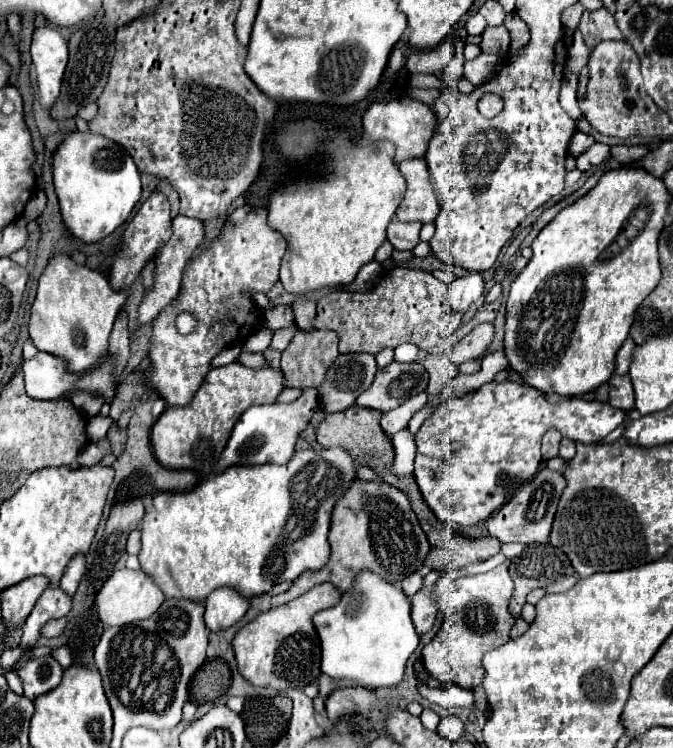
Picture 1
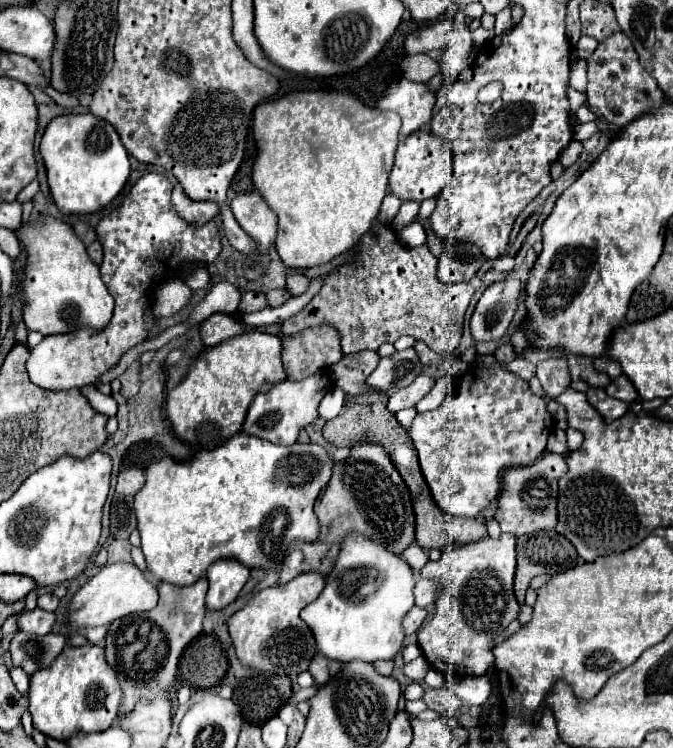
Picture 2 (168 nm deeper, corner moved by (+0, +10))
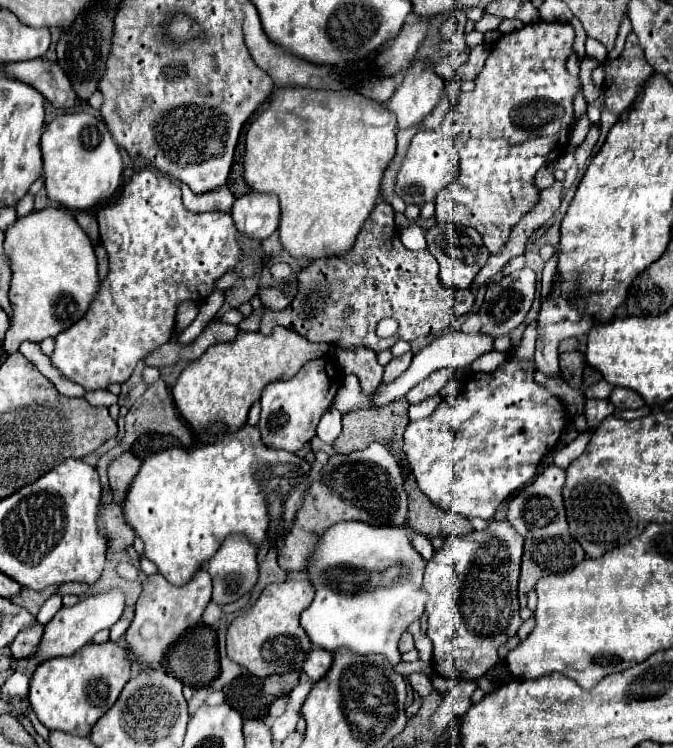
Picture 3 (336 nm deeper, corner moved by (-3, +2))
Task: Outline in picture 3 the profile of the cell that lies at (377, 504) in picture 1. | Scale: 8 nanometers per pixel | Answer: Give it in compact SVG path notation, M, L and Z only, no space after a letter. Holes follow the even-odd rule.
M373 442L361 452L351 452L347 456L333 454L329 462L319 470L319 476L311 482L303 498L303 506L299 508L285 544L277 554L277 562L285 572L305 570L315 546L315 538L319 538L335 522L363 520L375 526L399 526L405 524L405 518L407 494L403 490L403 474L385 446Z

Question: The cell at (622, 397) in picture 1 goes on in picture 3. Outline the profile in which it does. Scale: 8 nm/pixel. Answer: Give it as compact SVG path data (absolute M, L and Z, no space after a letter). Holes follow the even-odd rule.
M615 388L609 400L613 402L617 410L637 410L645 406L645 400L639 394L635 394L633 390L625 390L625 388Z

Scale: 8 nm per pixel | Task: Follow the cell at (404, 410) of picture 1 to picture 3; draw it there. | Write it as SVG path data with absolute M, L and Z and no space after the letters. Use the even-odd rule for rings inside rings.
M451 368L435 370L431 376L427 376L423 382L419 382L415 388L409 390L407 400L409 400L411 404L415 404L415 402L421 402L421 398L439 394L439 390L447 384L447 380L449 380L451 376L453 376L453 370L451 370Z

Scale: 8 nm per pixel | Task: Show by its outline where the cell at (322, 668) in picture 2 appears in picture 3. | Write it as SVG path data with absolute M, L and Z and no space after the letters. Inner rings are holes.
M313 646L311 652L307 654L305 662L303 662L303 670L305 670L305 674L307 674L313 682L317 682L317 680L321 680L321 678L327 674L331 662L333 662L331 652Z

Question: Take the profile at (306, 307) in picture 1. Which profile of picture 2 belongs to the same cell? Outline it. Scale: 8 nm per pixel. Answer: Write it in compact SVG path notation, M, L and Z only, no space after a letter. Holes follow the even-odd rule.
M294 272L294 274L290 274L288 280L286 280L286 290L288 290L292 296L300 296L300 294L304 294L304 292L308 290L308 284L310 284L310 280L308 280L304 274Z

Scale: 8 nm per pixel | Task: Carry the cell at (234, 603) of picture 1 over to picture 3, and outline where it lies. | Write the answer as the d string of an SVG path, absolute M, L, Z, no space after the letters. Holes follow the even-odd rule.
M243 534L225 538L217 554L207 562L207 572L213 578L213 602L235 602L255 586L259 578L255 554L257 548Z

